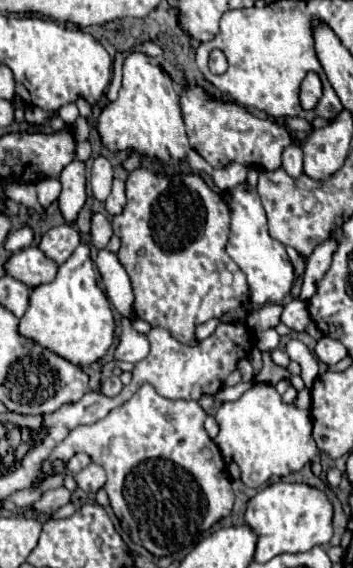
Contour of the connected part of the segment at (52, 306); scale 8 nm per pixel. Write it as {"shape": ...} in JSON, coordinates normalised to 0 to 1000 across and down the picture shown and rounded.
{"shape":[[[227,428],[198,456],[164,470],[153,495],[85,512],[85,537],[51,569],[51,586],[227,646],[295,629],[323,597],[323,558],[266,488],[272,474],[255,456],[255,435]]]}

